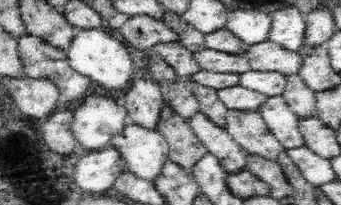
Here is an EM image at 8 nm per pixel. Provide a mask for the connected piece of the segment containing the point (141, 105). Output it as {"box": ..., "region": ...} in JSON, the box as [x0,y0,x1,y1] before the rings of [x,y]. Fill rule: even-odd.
{"box":[122,78,165,129],"region":[[[140,78],[138,82],[132,82],[132,88],[126,92],[122,99],[125,108],[128,108],[127,124],[138,124],[142,128],[156,129],[162,114],[162,106],[165,105],[161,94],[161,87],[152,82]]]}

